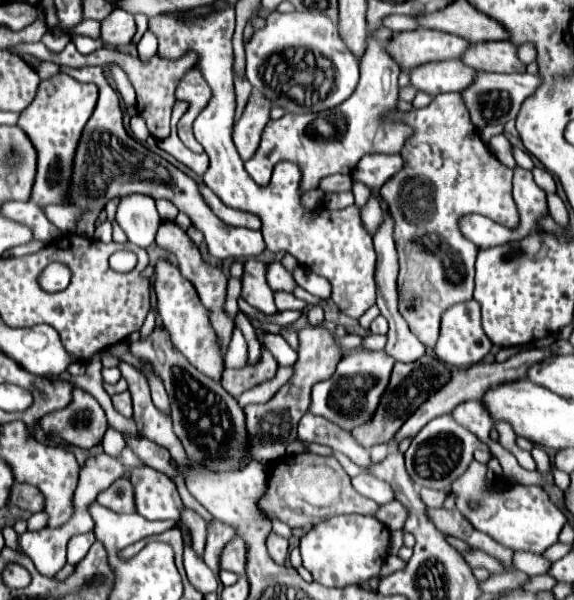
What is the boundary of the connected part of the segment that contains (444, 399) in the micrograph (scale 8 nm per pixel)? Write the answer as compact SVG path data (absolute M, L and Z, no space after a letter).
M525 349L525 351L517 353L515 357L507 359L505 363L497 363L497 361L493 361L493 363L475 363L475 365L469 367L469 369L455 369L455 371L451 373L449 383L445 383L445 385L441 387L441 391L435 391L435 393L403 423L403 427L397 431L395 439L401 441L403 437L409 437L409 435L415 437L425 423L429 423L433 417L451 413L459 403L465 403L465 401L471 401L471 399L479 399L481 393L485 393L487 389L491 389L491 387L495 387L495 385L499 385L499 383L509 383L509 381L523 379L523 377L525 377L525 371L529 369L529 363L537 363L537 361L549 357L549 355L551 355L551 351Z

